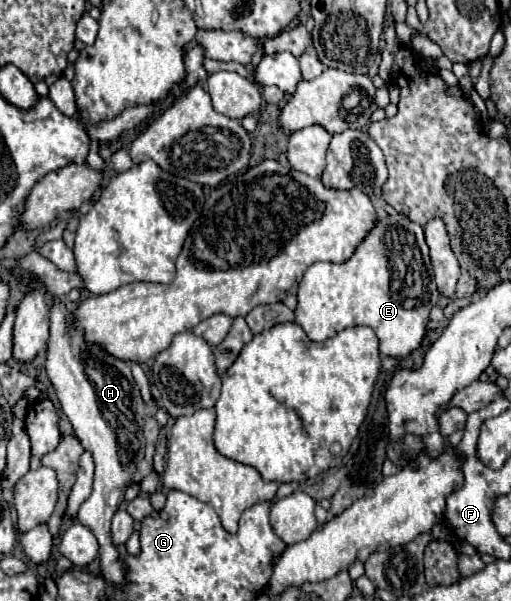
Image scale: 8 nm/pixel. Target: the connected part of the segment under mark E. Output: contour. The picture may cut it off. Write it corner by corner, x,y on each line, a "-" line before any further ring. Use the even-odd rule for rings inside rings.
379,210
373,230
347,262
315,262
307,268
297,290
295,320
315,342
333,338
345,328
369,326
379,338
381,356
405,358
409,352
419,348
429,312
437,302
439,290
433,282
433,266
423,228
417,226
417,222
411,222
405,214
387,214

